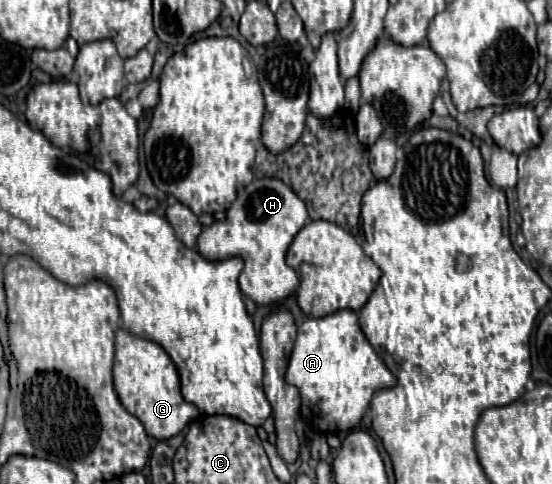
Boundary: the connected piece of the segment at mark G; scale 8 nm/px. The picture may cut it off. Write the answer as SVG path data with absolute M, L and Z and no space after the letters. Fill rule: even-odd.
M124 328L116 330L114 390L122 406L136 416L144 424L148 436L156 440L168 440L176 436L192 418L198 416L196 406L182 398L178 370L164 348L152 340L138 338Z

